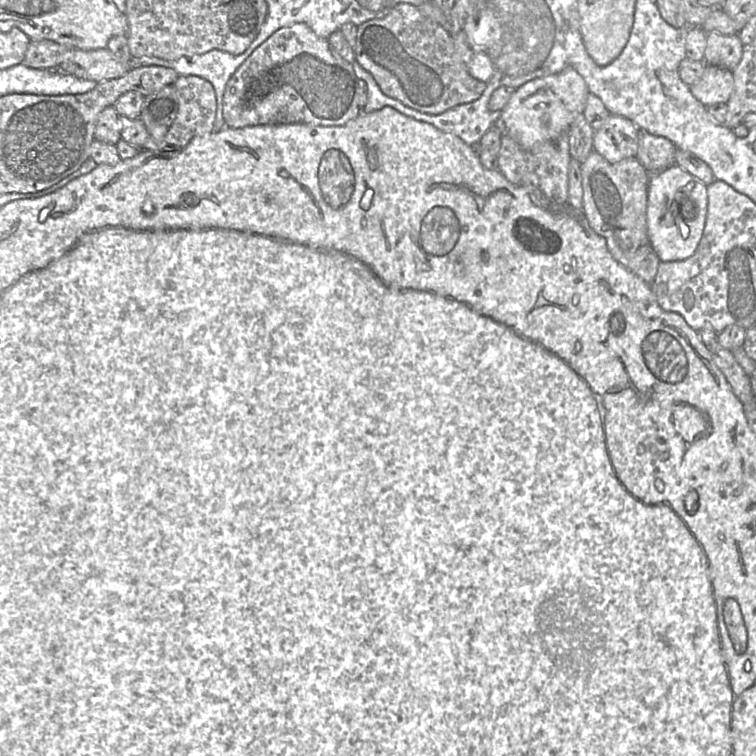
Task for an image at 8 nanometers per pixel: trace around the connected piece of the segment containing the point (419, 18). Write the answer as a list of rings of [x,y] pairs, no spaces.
[[[400,3],[385,16],[357,26],[354,54],[384,95],[422,113],[441,114],[477,100],[485,90],[485,83],[470,75],[450,33],[411,4]]]

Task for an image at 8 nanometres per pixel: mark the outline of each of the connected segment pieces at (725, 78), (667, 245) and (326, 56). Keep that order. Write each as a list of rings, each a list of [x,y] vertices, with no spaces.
[[[706,65],[702,77],[690,86],[690,90],[706,107],[727,103],[734,90],[733,70]]]
[[[671,165],[650,176],[647,202],[647,233],[661,262],[691,257],[701,241],[708,210],[707,186],[679,165]]]
[[[295,23],[273,33],[232,74],[223,95],[223,118],[230,128],[296,123],[344,125],[361,113],[355,98],[356,82],[352,64],[334,53],[327,39],[318,37],[308,25]]]

